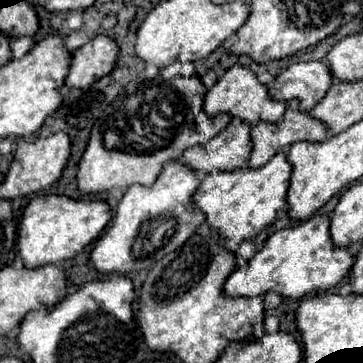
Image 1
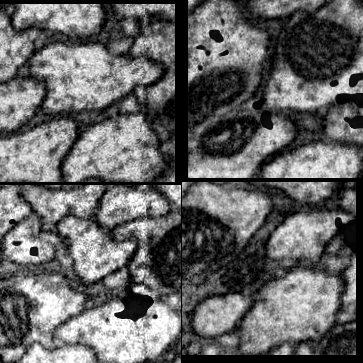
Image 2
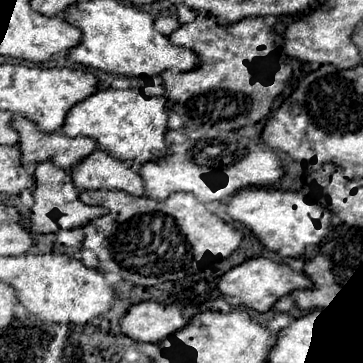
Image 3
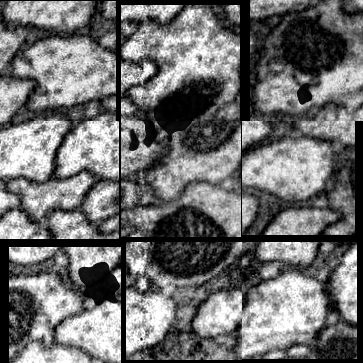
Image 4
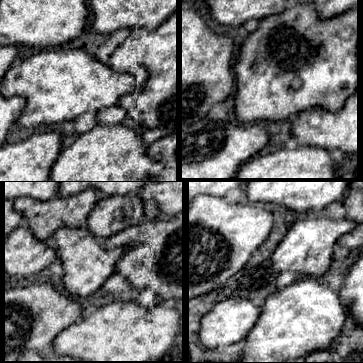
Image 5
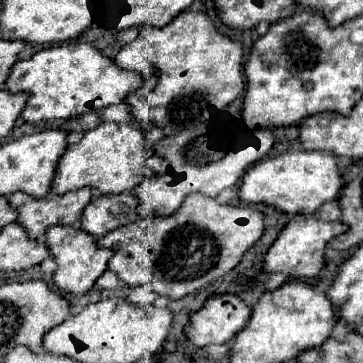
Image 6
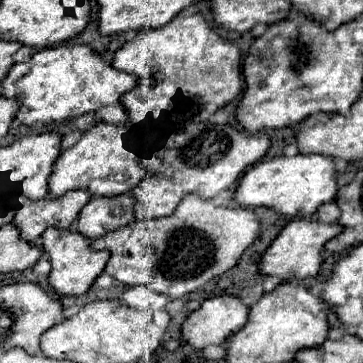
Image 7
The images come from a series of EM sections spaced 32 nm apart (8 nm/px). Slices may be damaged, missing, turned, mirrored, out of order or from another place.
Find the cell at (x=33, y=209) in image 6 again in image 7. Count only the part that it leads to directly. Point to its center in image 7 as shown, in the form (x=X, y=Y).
(x=33, y=217)

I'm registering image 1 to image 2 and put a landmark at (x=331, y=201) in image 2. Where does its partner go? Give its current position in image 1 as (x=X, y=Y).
(x=23, y=202)

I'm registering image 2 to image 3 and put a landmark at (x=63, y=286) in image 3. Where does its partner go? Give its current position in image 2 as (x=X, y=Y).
(x=127, y=327)

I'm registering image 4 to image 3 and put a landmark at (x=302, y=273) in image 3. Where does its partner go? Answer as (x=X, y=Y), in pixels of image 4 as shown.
(x=331, y=207)

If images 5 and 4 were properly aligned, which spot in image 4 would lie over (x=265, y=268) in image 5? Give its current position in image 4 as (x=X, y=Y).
(x=247, y=259)

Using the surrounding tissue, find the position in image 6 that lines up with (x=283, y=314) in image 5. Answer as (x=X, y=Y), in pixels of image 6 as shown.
(x=276, y=314)

